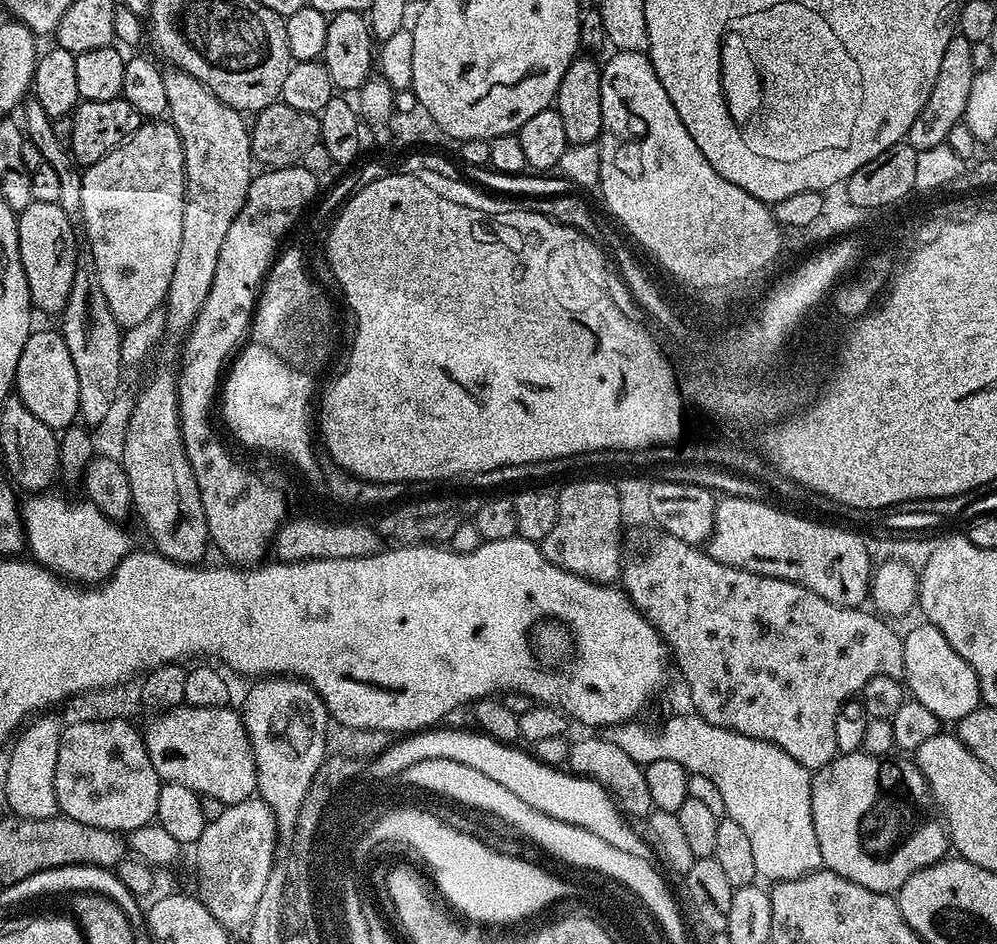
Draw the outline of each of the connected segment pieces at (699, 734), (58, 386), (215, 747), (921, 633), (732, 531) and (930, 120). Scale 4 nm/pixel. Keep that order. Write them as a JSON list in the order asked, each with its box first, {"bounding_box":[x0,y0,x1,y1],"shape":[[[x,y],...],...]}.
[{"bounding_box":[602,711,822,882],"shape":[[[687,711],[670,717],[657,732],[647,732],[640,722],[629,722],[612,724],[603,729],[602,735],[606,742],[614,742],[614,746],[619,746],[623,752],[630,754],[630,758],[634,758],[634,762],[642,766],[658,762],[658,758],[670,758],[690,774],[710,778],[710,782],[718,786],[722,802],[726,802],[724,816],[738,822],[738,826],[742,826],[742,831],[750,837],[757,877],[764,879],[765,876],[771,882],[779,882],[797,880],[817,871],[822,865],[822,854],[818,850],[818,834],[814,834],[814,818],[810,810],[812,772],[806,766],[794,762],[794,758],[790,758],[790,754],[786,754],[786,750],[782,750],[777,744],[750,738],[746,734],[738,734],[725,728],[715,728],[713,724],[697,716],[695,711]]]},{"bounding_box":[15,331,80,430],"shape":[[[33,331],[22,350],[22,358],[18,358],[16,371],[15,395],[38,418],[38,422],[46,422],[54,430],[73,427],[80,414],[78,402],[78,370],[74,370],[74,361],[70,358],[70,349],[59,331]]]},{"bounding_box":[143,704,256,805],"shape":[[[184,704],[153,715],[143,729],[144,745],[165,784],[194,790],[200,797],[218,798],[224,805],[250,799],[256,792],[256,763],[244,722],[235,707],[207,708]]]},{"bounding_box":[902,622,981,722],"shape":[[[927,622],[919,623],[914,625],[908,633],[905,631],[902,636],[904,641],[903,683],[911,699],[922,702],[922,706],[928,707],[941,722],[948,722],[948,720],[958,722],[966,718],[966,714],[981,707],[978,674],[974,674],[970,662],[966,662],[966,658],[962,658],[962,654],[958,654],[958,650],[954,650],[954,646],[946,642],[946,638],[942,638],[942,630],[938,630]]]},{"bounding_box":[706,496,874,608],"shape":[[[744,496],[721,499],[712,519],[706,551],[720,564],[806,586],[818,598],[834,602],[834,606],[859,608],[870,596],[874,559],[858,533],[783,512],[760,500],[747,500]]]},{"bounding_box":[906,34,978,153],"shape":[[[954,34],[950,38],[950,43],[942,53],[942,62],[938,69],[938,78],[934,81],[934,90],[930,90],[930,98],[926,98],[926,106],[922,106],[918,118],[908,131],[906,142],[916,153],[933,149],[939,144],[949,143],[952,131],[961,127],[966,101],[970,99],[970,85],[974,83],[974,78],[978,71],[976,64],[977,49],[964,36]]]}]

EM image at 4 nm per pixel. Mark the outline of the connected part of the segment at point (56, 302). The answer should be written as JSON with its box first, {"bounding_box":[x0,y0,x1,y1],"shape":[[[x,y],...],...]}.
{"bounding_box":[18,200,77,314],"shape":[[[33,200],[26,210],[18,213],[18,250],[22,258],[22,270],[26,270],[26,282],[30,286],[32,303],[44,312],[59,314],[70,298],[70,286],[74,286],[77,240],[70,221],[60,204]]]}

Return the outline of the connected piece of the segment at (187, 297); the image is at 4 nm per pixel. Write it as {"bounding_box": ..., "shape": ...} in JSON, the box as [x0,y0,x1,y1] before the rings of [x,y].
{"bounding_box":[164,70,254,338],"shape":[[[168,70],[165,71],[164,81],[168,99],[166,116],[176,128],[184,155],[182,243],[178,246],[178,262],[174,262],[174,278],[170,278],[168,287],[166,332],[169,337],[183,338],[188,335],[193,322],[196,321],[198,310],[202,310],[206,294],[210,294],[210,286],[214,282],[214,270],[218,267],[218,250],[222,250],[222,242],[226,238],[226,233],[230,231],[230,222],[238,218],[238,210],[242,210],[242,202],[246,202],[246,194],[250,190],[250,182],[254,175],[254,161],[252,134],[241,113],[226,106],[226,102],[222,102],[209,88],[202,86],[202,82],[198,82],[190,74],[179,70]]]}

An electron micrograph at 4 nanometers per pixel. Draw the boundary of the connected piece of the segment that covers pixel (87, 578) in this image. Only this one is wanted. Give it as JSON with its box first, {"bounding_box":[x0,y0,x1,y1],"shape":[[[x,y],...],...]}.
{"bounding_box":[22,491,133,586],"shape":[[[55,491],[32,494],[22,504],[22,519],[26,548],[31,559],[55,572],[68,582],[81,586],[99,584],[120,565],[122,558],[133,551],[132,540],[123,532],[117,521],[98,510],[98,506],[87,499],[67,500],[55,496]]]}

